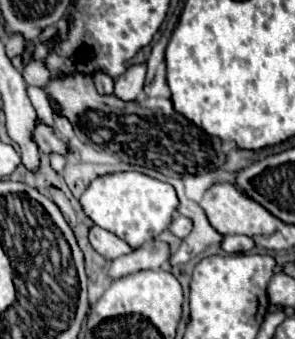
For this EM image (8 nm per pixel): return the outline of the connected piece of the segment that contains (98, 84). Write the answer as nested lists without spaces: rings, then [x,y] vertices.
[[[95,72],[93,74],[93,82],[95,82],[95,88],[101,94],[111,94],[113,92],[113,78],[105,76],[105,72]]]

